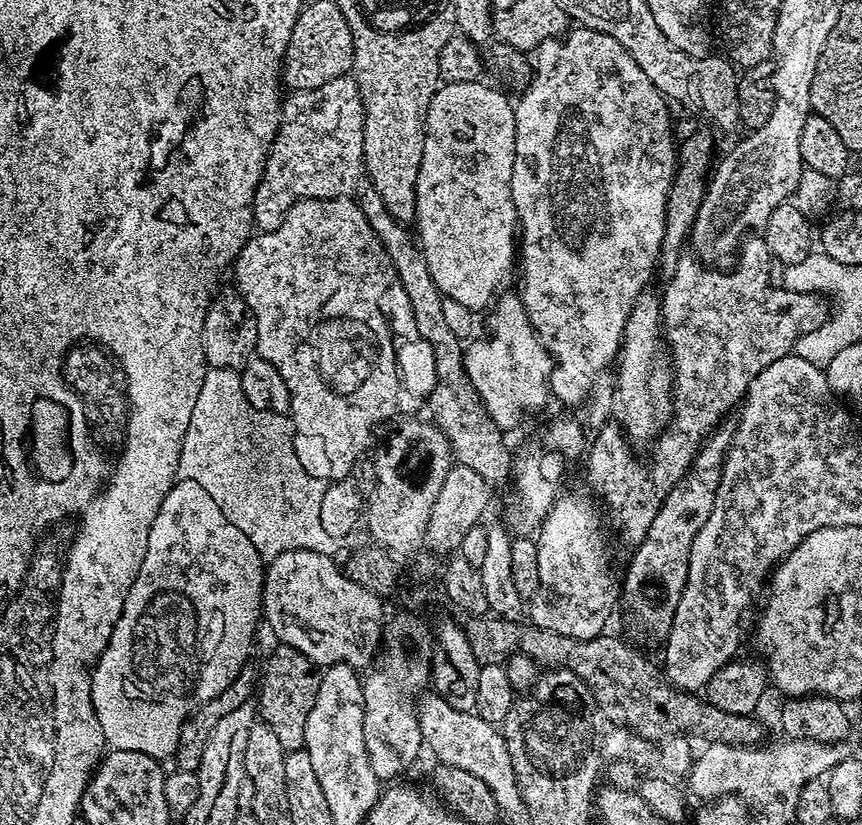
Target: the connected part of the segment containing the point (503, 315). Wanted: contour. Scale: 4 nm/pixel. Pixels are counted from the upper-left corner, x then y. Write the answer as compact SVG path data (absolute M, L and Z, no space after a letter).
M512 292L497 295L491 305L488 336L467 345L466 374L498 427L511 430L527 412L536 412L550 400L554 361L528 317L523 299Z

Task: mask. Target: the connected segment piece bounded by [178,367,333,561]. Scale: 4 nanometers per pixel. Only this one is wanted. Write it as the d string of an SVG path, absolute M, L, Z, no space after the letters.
M209 367L204 373L202 390L194 402L194 414L190 414L190 426L186 426L186 438L182 438L182 450L178 458L178 476L181 480L198 482L210 498L254 542L265 561L273 560L286 550L314 550L323 552L333 543L322 526L321 507L325 481L311 476L304 469L296 453L294 425L287 415L256 410L247 402L242 392L240 372L237 369Z

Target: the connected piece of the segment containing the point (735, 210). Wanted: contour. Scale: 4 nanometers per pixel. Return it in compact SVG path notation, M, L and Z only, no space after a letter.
M775 104L772 115L752 130L757 132L734 145L720 166L715 167L690 235L693 241L696 239L698 251L708 256L735 253L741 241L753 230L763 229L776 207L797 191L800 176L806 169L800 149L802 128L796 124L800 108L792 108L792 112L784 112L784 108L788 104Z

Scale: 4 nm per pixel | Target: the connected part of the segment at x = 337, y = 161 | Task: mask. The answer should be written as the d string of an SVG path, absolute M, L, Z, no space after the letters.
M339 76L326 86L292 92L289 97L283 101L280 128L272 139L252 203L252 223L260 232L278 230L290 206L299 200L351 197L366 176L364 103L355 79Z

